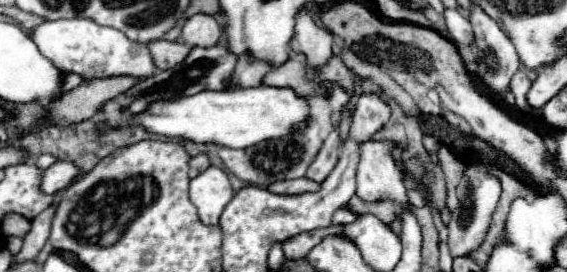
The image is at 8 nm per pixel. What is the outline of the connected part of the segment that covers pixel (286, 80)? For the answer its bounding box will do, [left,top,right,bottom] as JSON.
[263,58,319,98]

